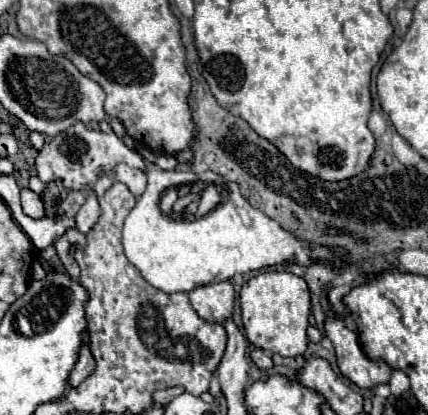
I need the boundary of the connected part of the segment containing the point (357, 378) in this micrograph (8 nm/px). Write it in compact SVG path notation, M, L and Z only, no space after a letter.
M326 317L324 331L336 349L336 363L342 375L356 383L360 389L370 389L390 379L392 369L382 359L368 359L362 349L358 331L348 329L342 319Z

